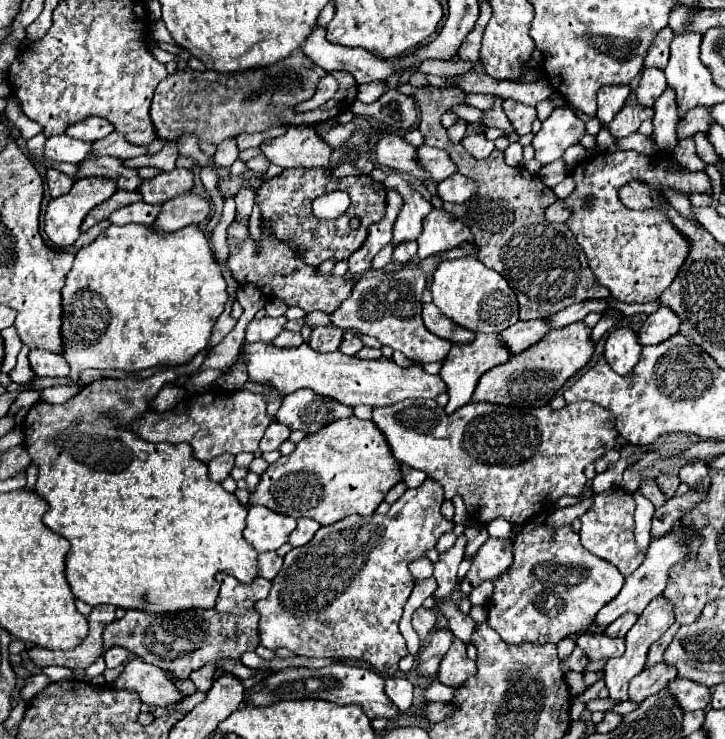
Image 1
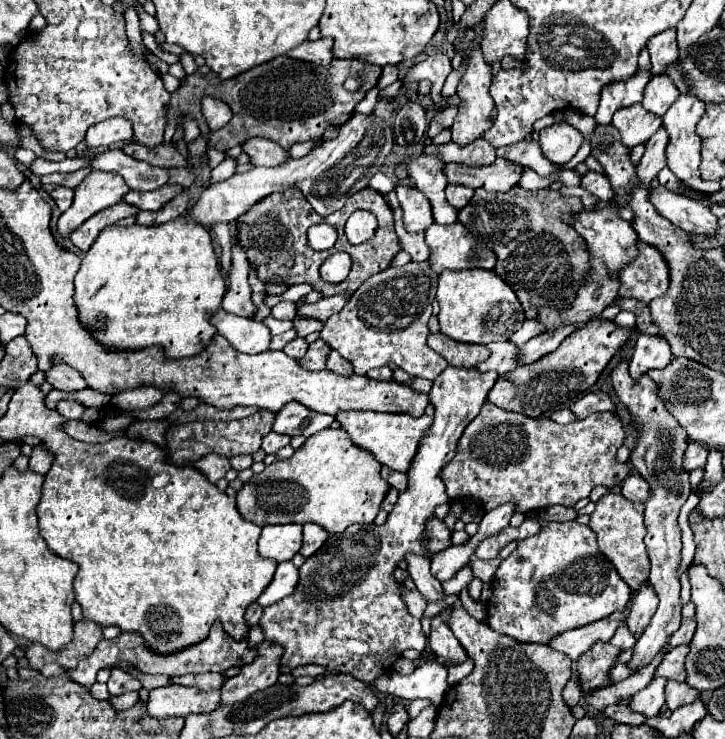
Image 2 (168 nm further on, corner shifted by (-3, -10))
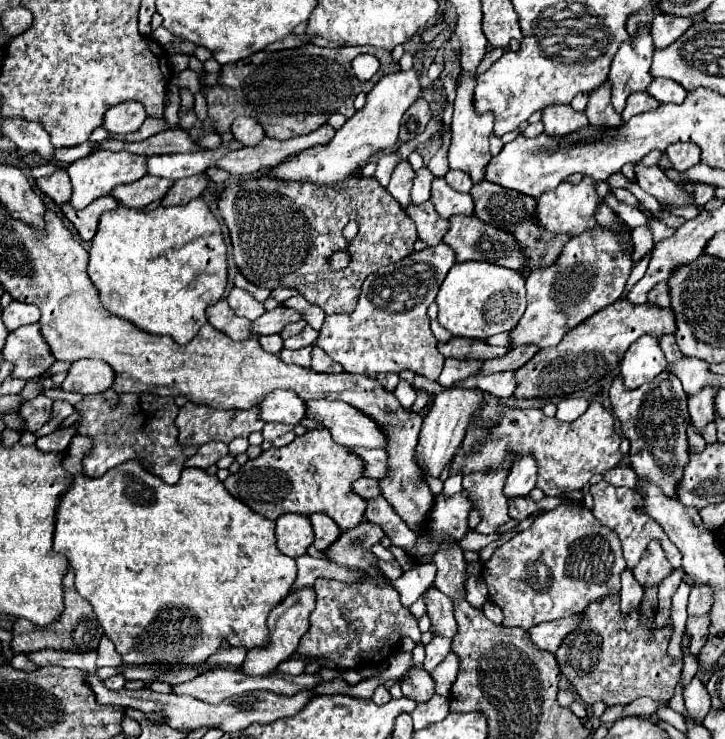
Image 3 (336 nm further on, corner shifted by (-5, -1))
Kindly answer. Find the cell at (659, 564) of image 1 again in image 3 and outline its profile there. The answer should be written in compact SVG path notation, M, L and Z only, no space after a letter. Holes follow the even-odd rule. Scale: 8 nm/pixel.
M573 615L573 617L557 619L557 621L551 621L551 623L539 623L539 625L535 625L535 629L529 629L527 635L537 649L547 651L547 653L555 653L555 649L561 645L561 641L573 629L579 627L579 621L581 621L581 617Z

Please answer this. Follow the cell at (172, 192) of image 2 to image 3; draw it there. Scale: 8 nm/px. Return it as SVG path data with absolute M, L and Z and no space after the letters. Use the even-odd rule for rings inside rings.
M145 175L143 179L135 181L135 183L127 183L127 185L117 185L111 195L117 199L119 205L131 207L131 209L143 209L149 203L163 199L163 195L169 191L173 183L167 179L159 179L159 177L151 177Z

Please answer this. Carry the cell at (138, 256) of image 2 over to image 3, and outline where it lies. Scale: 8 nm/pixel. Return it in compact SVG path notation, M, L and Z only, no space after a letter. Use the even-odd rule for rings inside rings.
M199 197L187 205L157 207L153 211L137 211L117 207L103 213L99 229L89 251L89 269L93 285L99 289L101 303L107 311L135 323L153 335L169 335L177 343L191 341L207 323L205 309L219 301L227 287L227 245L217 217Z

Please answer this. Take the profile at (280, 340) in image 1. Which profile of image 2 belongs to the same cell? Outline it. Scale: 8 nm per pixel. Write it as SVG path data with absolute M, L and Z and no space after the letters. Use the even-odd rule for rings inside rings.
M295 338L293 342L289 342L289 344L283 348L283 352L285 352L287 356L299 360L299 358L303 358L305 352L307 352L307 342L305 342L303 338Z

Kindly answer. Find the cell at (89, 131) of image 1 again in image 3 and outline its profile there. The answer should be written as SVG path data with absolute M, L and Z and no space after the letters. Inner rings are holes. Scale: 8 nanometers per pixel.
M127 101L127 103L119 103L115 107L111 107L105 113L105 123L103 127L109 133L119 133L119 135L127 135L137 131L143 121L147 119L147 111L145 105L139 101Z

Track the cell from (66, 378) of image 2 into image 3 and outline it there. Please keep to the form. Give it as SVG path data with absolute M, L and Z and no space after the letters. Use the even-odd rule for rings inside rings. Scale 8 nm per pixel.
M81 359L75 361L67 373L67 379L63 381L63 391L73 393L105 393L113 387L115 371L99 359Z

